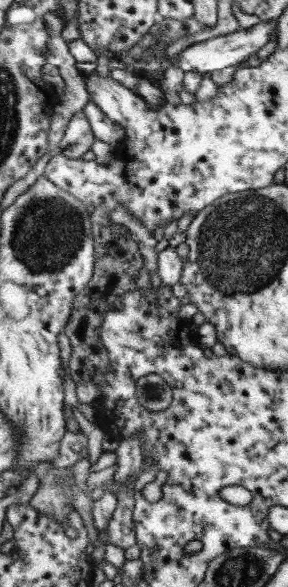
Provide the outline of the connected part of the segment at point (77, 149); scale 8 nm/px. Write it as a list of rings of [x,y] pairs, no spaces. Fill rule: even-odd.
[[[81,110],[69,122],[59,148],[62,155],[66,155],[70,159],[82,159],[86,152],[92,150],[92,145],[96,139],[98,138],[92,130],[86,113]]]

